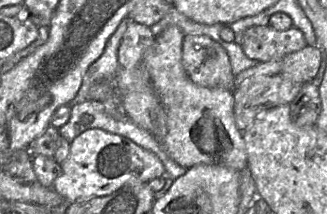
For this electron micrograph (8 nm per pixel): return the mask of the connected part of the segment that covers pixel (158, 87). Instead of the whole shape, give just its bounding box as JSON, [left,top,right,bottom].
[143,26,248,172]

